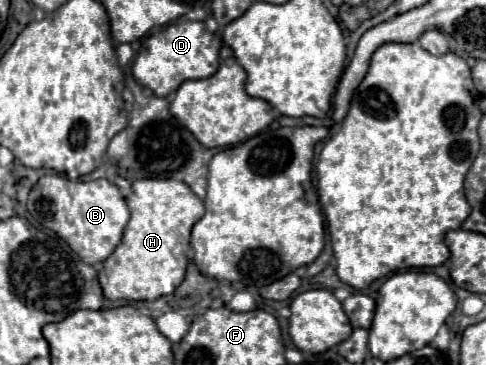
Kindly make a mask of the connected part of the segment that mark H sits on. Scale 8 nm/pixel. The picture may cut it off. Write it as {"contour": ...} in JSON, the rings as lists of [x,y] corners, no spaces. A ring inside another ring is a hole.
{"contour":[[[138,179],[132,185],[132,193],[126,197],[126,203],[130,209],[130,221],[122,243],[104,261],[104,269],[100,271],[104,297],[154,301],[162,295],[174,293],[184,281],[190,253],[190,231],[204,215],[204,203],[186,183],[176,179]]]}

